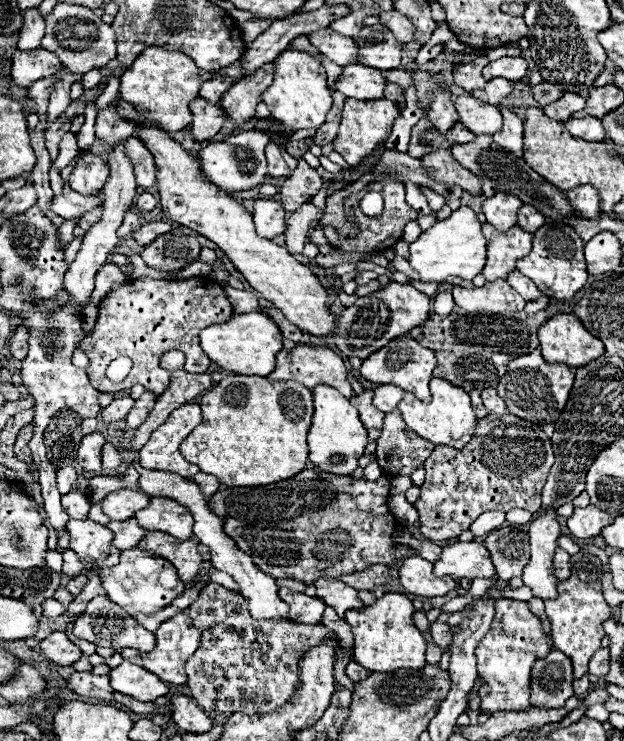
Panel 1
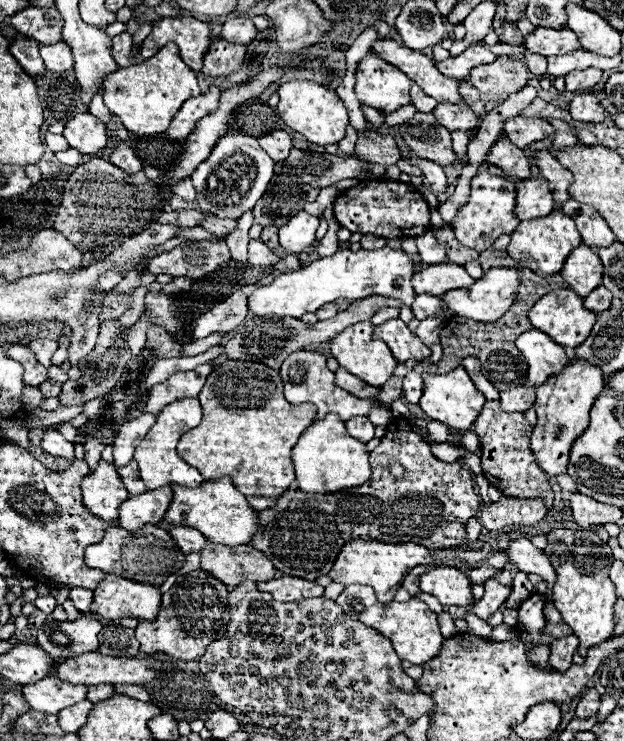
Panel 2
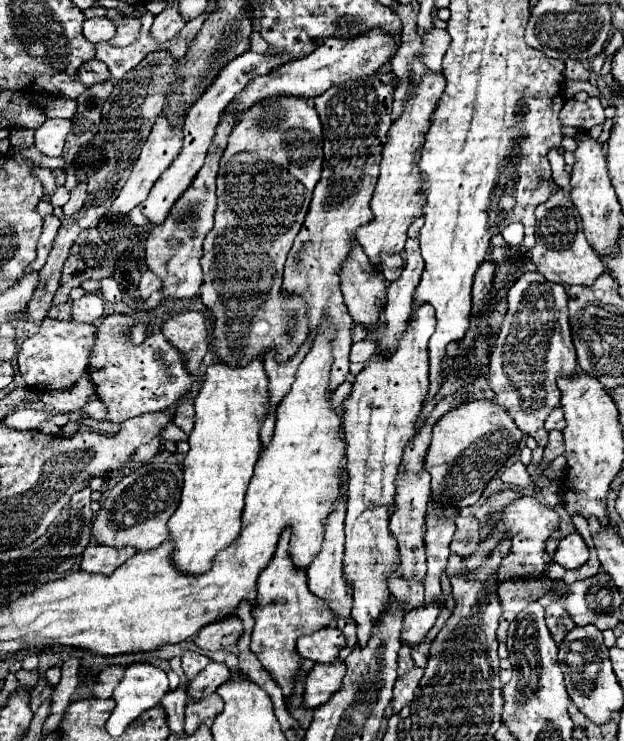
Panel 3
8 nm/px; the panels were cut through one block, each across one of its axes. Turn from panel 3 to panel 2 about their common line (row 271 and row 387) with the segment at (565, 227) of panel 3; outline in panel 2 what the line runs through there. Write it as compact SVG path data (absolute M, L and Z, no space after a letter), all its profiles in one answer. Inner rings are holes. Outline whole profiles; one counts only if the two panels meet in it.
M570 358L568 364L562 368L562 372L550 376L544 384L536 388L536 402L534 410L538 414L538 422L532 430L530 448L536 456L538 466L548 476L566 474L566 452L570 450L570 444L586 430L586 424L590 420L590 408L598 394L604 390L604 378L602 368L588 364L582 358Z

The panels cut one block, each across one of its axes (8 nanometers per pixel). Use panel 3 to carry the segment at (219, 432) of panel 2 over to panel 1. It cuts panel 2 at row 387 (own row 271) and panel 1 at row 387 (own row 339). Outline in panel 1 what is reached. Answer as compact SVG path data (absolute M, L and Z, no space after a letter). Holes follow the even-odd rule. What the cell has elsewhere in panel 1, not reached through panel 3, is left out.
M230 374L202 396L200 406L204 422L198 428L194 428L190 436L186 436L186 440L180 444L180 452L188 462L200 466L202 472L216 476L226 488L274 484L288 480L290 476L296 476L300 470L306 468L306 434L312 424L312 392L306 386L292 380L270 382L262 376Z

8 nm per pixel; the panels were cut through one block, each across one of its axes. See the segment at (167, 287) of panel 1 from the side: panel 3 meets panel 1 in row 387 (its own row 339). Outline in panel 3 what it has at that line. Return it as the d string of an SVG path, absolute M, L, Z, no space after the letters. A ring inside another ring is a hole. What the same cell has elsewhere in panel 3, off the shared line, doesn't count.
M154 308L104 316L90 350L88 376L96 386L98 398L108 410L108 422L124 422L138 414L166 410L182 400L196 384L196 376L188 372L184 354L178 352L178 348L174 348L162 334L162 324L166 322L164 314L164 310ZM138 320L142 320L146 326L146 338L142 344L132 342L132 328L138 324Z

